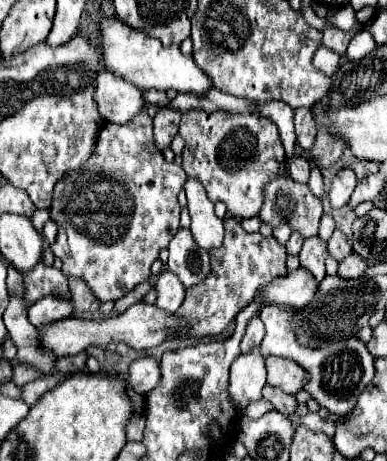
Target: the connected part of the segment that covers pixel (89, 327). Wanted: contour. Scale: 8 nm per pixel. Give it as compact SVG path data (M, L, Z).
M135 303L117 317L99 319L99 321L69 317L53 325L43 325L39 331L41 331L41 343L57 357L63 357L85 351L89 345L109 345L109 343L127 343L133 349L151 349L165 341L167 329L173 329L173 315L161 313L161 309L157 309L155 305Z

